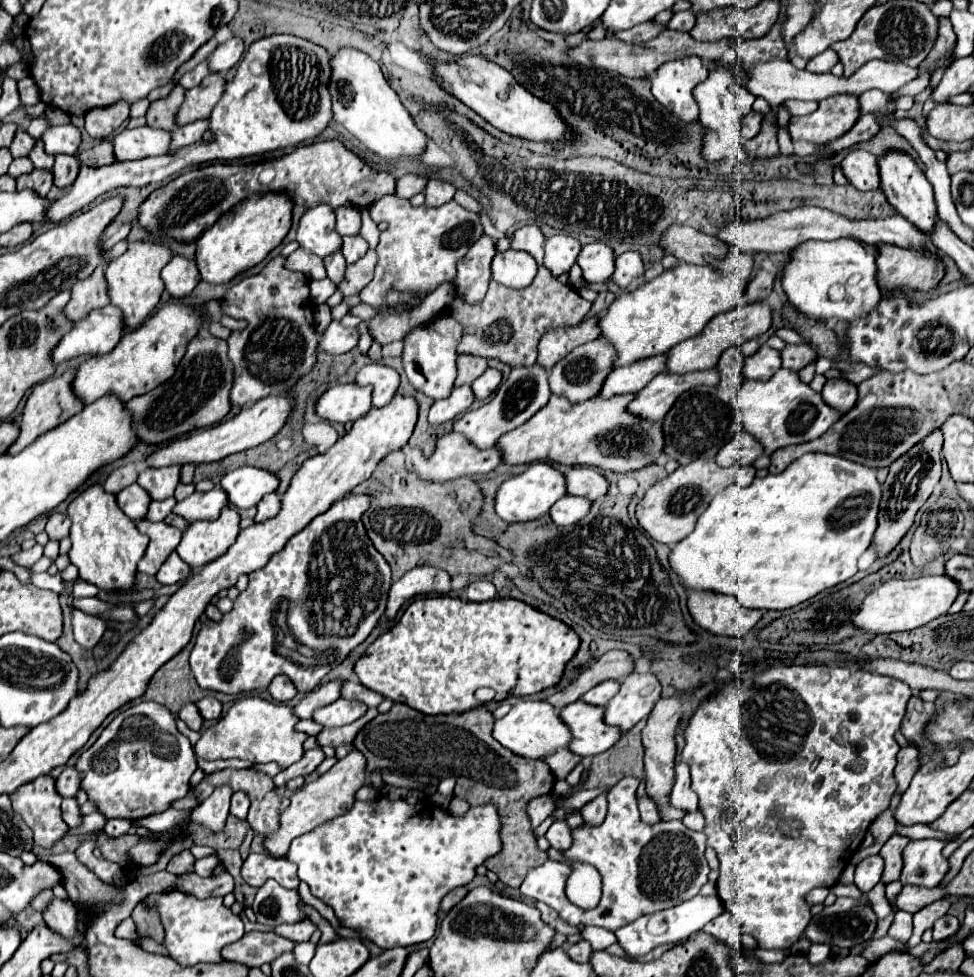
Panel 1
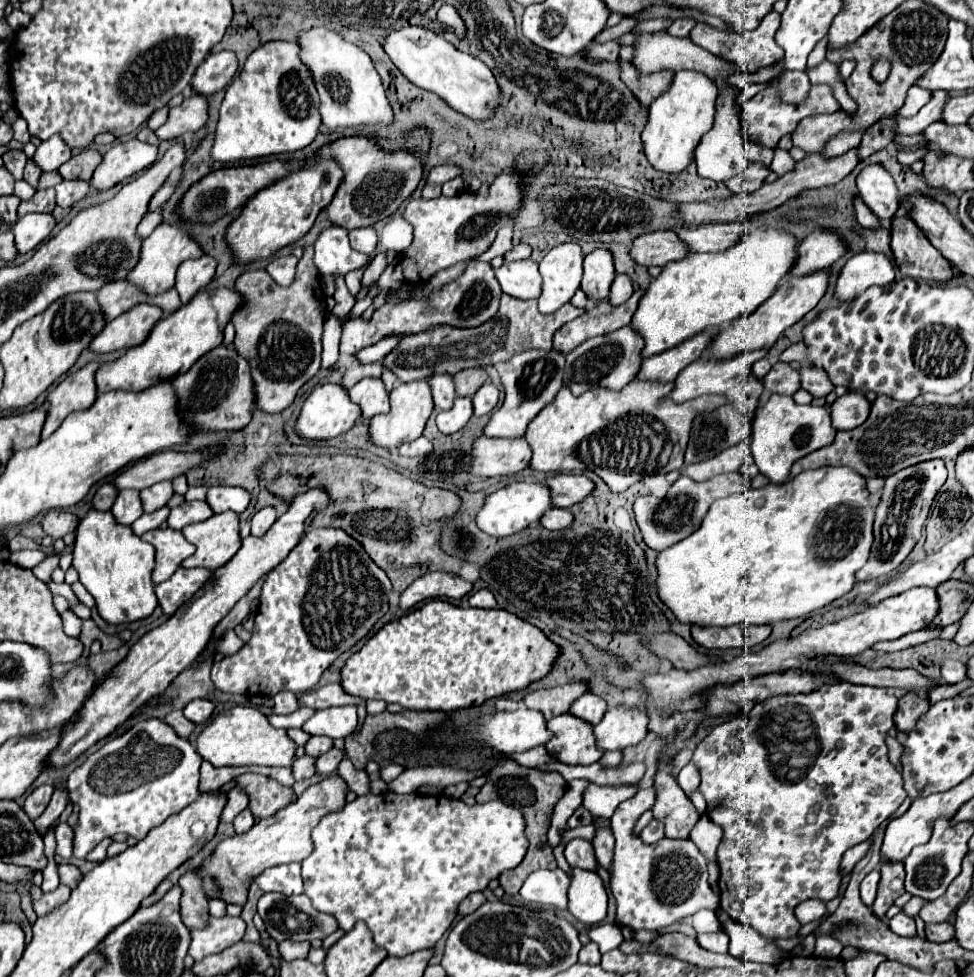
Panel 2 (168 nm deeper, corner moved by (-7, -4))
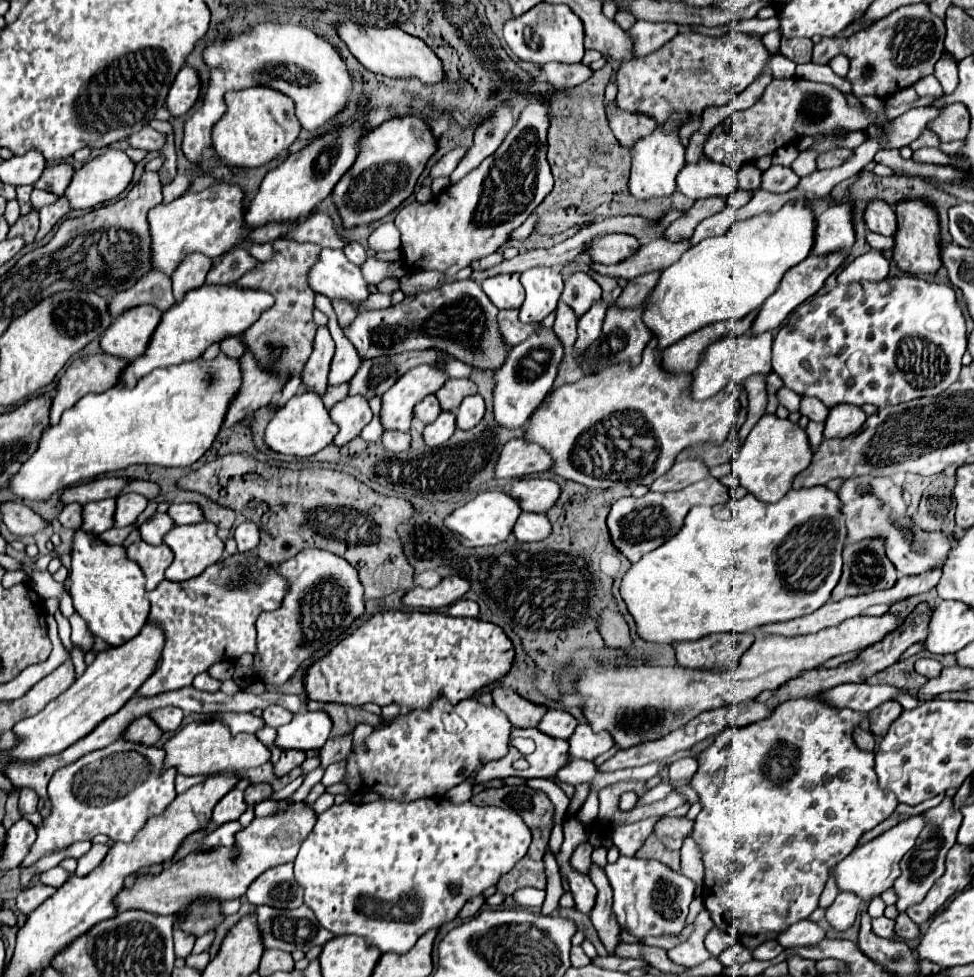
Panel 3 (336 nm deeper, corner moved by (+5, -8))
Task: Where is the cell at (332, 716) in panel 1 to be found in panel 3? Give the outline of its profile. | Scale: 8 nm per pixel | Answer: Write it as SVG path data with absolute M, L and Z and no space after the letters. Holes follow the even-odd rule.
M303 711L293 717L291 723L277 729L279 749L321 749L331 735L331 717L323 711Z

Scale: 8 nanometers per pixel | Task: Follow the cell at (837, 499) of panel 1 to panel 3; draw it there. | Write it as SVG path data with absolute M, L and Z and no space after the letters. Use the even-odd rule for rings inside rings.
M815 485L811 489L789 489L777 503L763 503L755 495L747 493L739 501L729 501L729 503L713 505L713 507L705 507L705 505L693 507L689 511L689 515L685 517L683 529L675 537L671 537L667 543L663 543L661 547L647 553L637 563L633 563L631 569L623 577L619 591L621 591L621 597L625 599L625 603L629 607L629 613L637 621L637 633L645 641L679 643L679 641L695 641L695 639L701 639L709 633L743 633L743 631L751 631L759 625L789 621L789 619L813 613L815 609L819 609L821 605L825 605L829 601L831 591L839 583L839 577L841 577L841 569L843 569L841 553L843 553L845 543L847 543L847 525L845 525L845 517L843 517L841 507L843 505L839 505L837 493L827 489L825 485Z

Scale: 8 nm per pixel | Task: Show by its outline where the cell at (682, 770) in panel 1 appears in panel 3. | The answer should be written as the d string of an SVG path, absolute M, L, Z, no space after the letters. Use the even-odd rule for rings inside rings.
M685 757L685 759L679 759L669 765L669 779L671 781L685 781L685 779L693 777L695 771L697 771L697 761L693 757Z

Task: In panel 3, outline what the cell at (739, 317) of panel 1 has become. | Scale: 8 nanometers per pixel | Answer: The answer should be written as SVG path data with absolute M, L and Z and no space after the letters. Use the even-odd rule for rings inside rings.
M837 251L837 253L829 253L829 255L825 255L825 257L807 257L807 259L801 261L799 265L791 267L791 269L783 275L783 279L781 279L781 283L779 283L779 289L761 305L759 315L757 315L757 319L753 321L753 325L751 325L751 331L753 331L753 333L767 333L767 331L773 331L773 329L781 327L781 323L787 319L787 315L789 315L793 309L797 309L803 301L807 301L809 297L813 297L813 295L823 287L825 279L827 279L837 267L841 267L841 263L843 263L845 257L847 257L845 251Z

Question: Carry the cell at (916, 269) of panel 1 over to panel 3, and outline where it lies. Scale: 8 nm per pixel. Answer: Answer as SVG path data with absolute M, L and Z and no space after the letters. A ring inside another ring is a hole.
M909 199L895 207L897 231L893 235L893 261L907 273L937 273L941 267L939 259L939 227L937 213L923 199Z

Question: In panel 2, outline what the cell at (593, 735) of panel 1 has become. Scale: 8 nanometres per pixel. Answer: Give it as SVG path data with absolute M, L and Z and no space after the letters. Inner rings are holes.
M559 715L547 721L553 737L545 743L549 755L565 765L591 765L601 759L603 751L595 749L591 725L571 715Z

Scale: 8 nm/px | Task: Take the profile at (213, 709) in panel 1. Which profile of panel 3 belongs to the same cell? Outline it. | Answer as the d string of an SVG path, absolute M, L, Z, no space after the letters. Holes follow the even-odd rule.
M167 707L167 709L157 709L157 711L153 711L149 717L151 717L163 731L177 731L177 729L181 727L181 723L183 723L185 713L183 713L181 709L171 709L171 707Z

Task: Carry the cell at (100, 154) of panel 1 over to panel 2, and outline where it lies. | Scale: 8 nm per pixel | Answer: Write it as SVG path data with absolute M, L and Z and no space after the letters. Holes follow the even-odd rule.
M85 149L79 155L73 155L67 163L63 163L63 167L59 169L59 175L63 179L83 179L89 181L91 173L97 169L101 161L101 153L95 149Z

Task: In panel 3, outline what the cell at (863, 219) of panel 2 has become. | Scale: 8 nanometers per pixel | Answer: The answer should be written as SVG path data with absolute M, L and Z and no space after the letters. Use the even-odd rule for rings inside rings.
M871 231L867 233L866 238L871 248L879 251L890 250L894 245L892 237L886 237L877 233L873 233Z

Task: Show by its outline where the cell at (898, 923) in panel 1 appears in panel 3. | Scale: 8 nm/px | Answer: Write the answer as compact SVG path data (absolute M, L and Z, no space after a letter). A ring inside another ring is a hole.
M887 917L873 919L873 931L875 931L875 935L879 935L883 939L893 939L895 937L895 921L887 919Z

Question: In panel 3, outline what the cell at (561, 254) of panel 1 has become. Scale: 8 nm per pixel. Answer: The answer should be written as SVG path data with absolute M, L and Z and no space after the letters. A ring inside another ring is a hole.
M533 267L521 273L521 283L527 297L519 309L519 319L523 323L543 321L557 307L563 291L563 275L549 267Z

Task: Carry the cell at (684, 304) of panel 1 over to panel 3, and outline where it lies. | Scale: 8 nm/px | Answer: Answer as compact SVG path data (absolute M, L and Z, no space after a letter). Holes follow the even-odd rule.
M791 201L777 213L735 221L725 235L707 237L669 265L645 299L643 323L653 331L657 349L677 343L689 333L717 323L735 321L757 311L775 293L783 273L801 263L813 245L815 213L807 201Z

